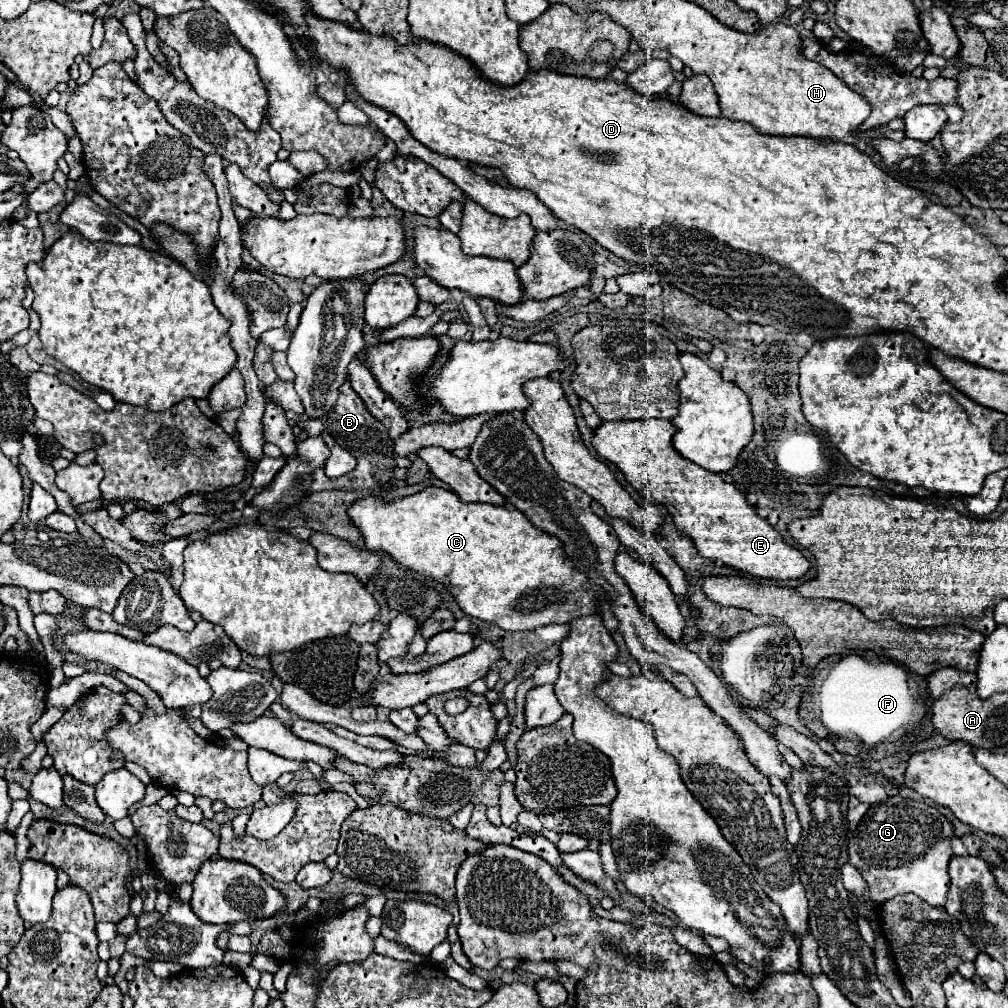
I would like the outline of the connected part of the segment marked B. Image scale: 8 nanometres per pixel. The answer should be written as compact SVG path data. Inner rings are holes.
M348 381L342 383L338 401L326 413L326 417L322 417L322 423L324 423L326 431L336 439L336 443L340 447L348 449L358 459L358 465L352 473L348 473L340 479L330 479L325 475L323 468L317 468L316 477L308 489L308 494L330 491L330 489L344 489L344 491L348 491L348 489L386 489L386 485L394 481L394 471L392 471L392 469L396 469L396 461L392 457L394 441L390 439L388 429L370 415L370 411L366 409L366 405L358 397L358 393L350 387Z

